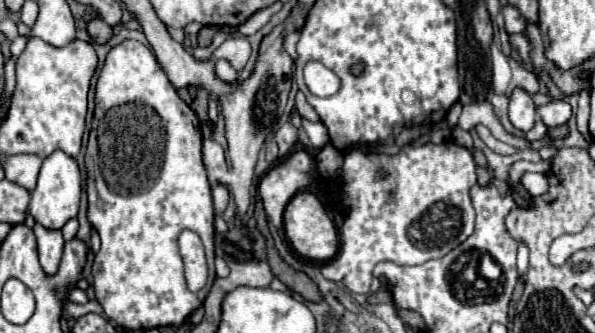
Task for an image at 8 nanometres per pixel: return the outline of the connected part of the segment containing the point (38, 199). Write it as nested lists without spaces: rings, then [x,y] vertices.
[[[54,151],[42,163],[38,185],[32,191],[28,211],[36,219],[36,223],[40,223],[40,225],[44,225],[48,229],[62,229],[62,225],[68,219],[76,217],[80,195],[82,195],[82,175],[80,175],[80,167],[78,167],[76,159],[66,155],[64,151]]]

